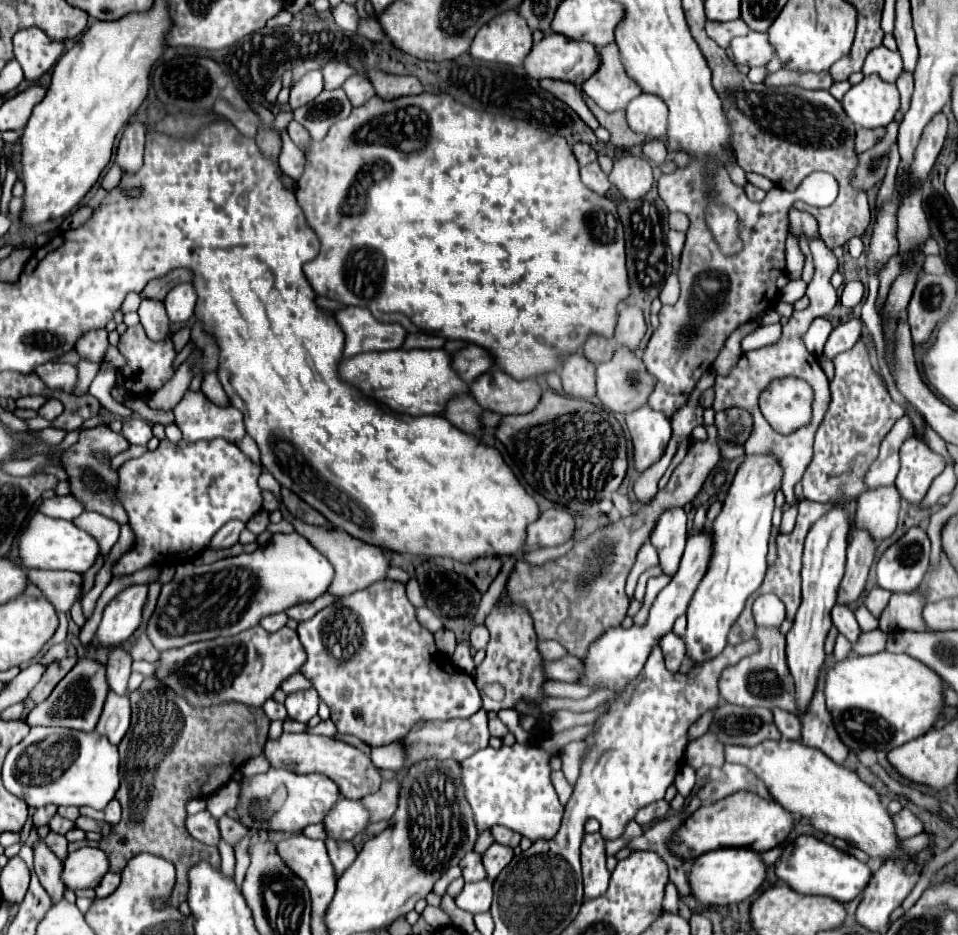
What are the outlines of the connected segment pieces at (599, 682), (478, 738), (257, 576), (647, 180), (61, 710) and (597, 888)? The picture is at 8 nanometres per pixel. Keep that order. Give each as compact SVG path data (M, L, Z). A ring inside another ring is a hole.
M710 527L690 533L690 537L686 541L686 551L680 561L680 569L672 577L672 581L658 593L644 627L632 625L630 629L624 629L618 625L618 627L608 629L600 639L596 639L590 645L590 651L584 657L584 679L580 683L616 691L616 689L622 689L624 685L628 685L628 681L640 673L640 669L644 667L644 663L652 651L652 645L656 645L666 633L670 633L674 621L686 613L688 601L692 599L692 593L698 589L698 581L708 571L708 557L712 555L712 545L708 545L708 529Z
M480 709L478 713L474 713L468 719L452 719L452 721L426 721L426 723L418 723L406 739L402 739L402 743L408 749L408 761L406 767L402 771L398 771L398 779L402 779L406 775L406 769L420 761L420 759L428 759L428 757L436 757L436 759L450 759L454 757L456 761L464 761L466 757L474 755L476 751L488 747L488 717L486 711Z
M274 533L270 543L254 553L218 559L210 565L178 565L172 581L164 583L144 631L158 651L204 639L230 637L256 627L260 617L286 611L304 601L314 601L314 597L326 593L332 577L332 565L308 539L298 533Z
M622 155L614 161L610 183L618 187L622 197L640 199L652 187L652 167L648 159L638 155Z
M82 657L74 665L74 669L54 687L50 697L36 705L24 719L28 727L34 725L44 725L44 727L68 727L68 729L78 729L78 731L94 731L98 717L102 713L106 693L108 693L108 683L106 683L106 667L100 665L94 659Z
M600 833L584 835L581 844L584 899L596 899L606 893L610 871L606 869L604 839Z

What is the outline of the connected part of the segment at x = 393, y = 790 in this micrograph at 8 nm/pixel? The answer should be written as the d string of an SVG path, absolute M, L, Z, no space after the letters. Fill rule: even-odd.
M384 781L376 793L370 793L368 797L360 799L362 805L368 809L372 823L388 821L394 815L398 807L398 789L398 781Z

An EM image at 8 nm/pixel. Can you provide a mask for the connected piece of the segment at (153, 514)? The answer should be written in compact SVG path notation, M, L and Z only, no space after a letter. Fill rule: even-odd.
M162 439L156 451L146 451L140 459L130 459L120 467L120 481L114 489L116 499L128 513L128 525L132 527L136 539L134 545L112 565L112 577L130 575L142 567L154 565L156 559L166 563L192 561L208 545L212 535L228 521L240 519L248 521L256 511L262 509L262 489L258 487L258 477L262 473L260 465L252 461L230 441L180 441L170 443Z

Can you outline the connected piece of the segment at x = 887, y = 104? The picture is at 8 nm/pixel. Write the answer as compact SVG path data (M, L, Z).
M876 75L852 85L842 99L844 111L860 127L886 127L900 109L900 95L894 83L884 83Z

